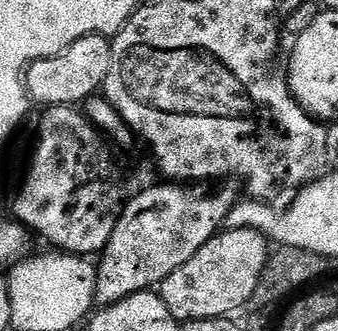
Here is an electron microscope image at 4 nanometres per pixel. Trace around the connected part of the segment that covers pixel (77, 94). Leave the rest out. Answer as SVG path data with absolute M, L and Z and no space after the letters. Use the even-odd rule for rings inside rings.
M89 34L64 52L51 58L36 60L27 68L24 75L26 92L31 103L51 106L73 106L85 104L105 87L108 80L108 68L112 68L111 39L105 34Z

